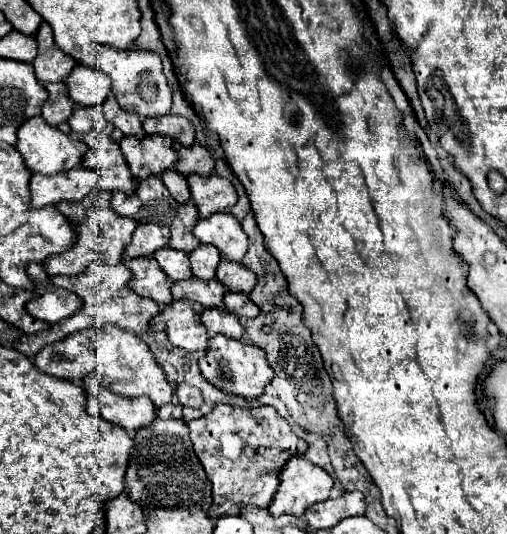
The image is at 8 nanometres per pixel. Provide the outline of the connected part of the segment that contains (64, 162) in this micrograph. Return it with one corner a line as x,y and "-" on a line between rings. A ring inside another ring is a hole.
36,117
36,119
28,119
28,121
18,129
16,149
20,151
20,155
24,157
26,167
28,167
32,173
54,175
54,173
60,173
60,169
62,169
62,171
68,171
68,169
80,165
80,159
82,159
82,155
86,153
88,147
86,147
78,137
66,135
66,133
62,133
60,129
50,127
42,117

